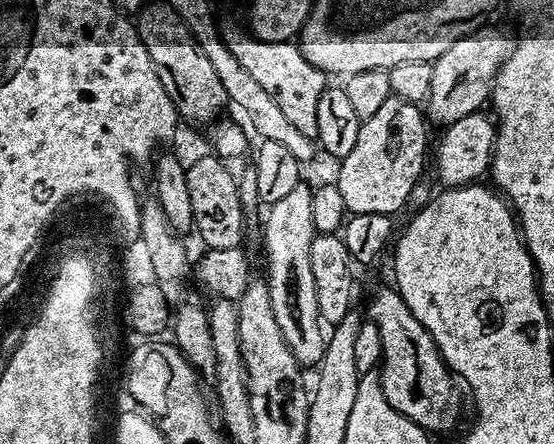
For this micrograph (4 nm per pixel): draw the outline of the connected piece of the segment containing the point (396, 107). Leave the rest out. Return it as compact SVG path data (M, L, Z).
M391 95L373 118L362 121L353 150L338 161L337 183L341 198L345 200L351 214L395 214L402 204L411 199L411 192L420 183L423 172L423 159L428 159L428 121L420 105L410 104Z

